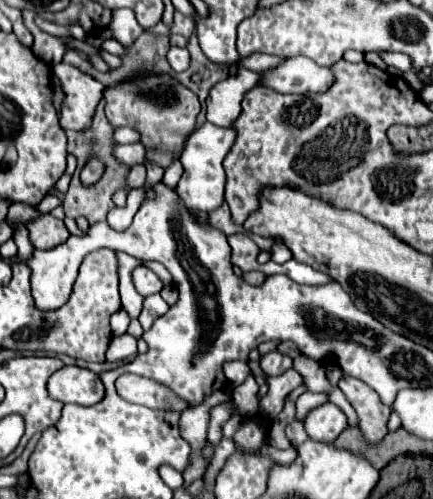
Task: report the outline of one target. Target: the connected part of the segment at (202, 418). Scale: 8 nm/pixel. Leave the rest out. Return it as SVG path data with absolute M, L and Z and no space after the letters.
M227 392L213 394L211 398L207 398L207 402L203 402L203 406L185 410L181 414L181 432L187 438L187 442L191 442L191 446L195 446L195 454L199 454L199 450L203 448L203 442L207 438L207 422L209 422L211 406L215 406L227 398L229 398Z

